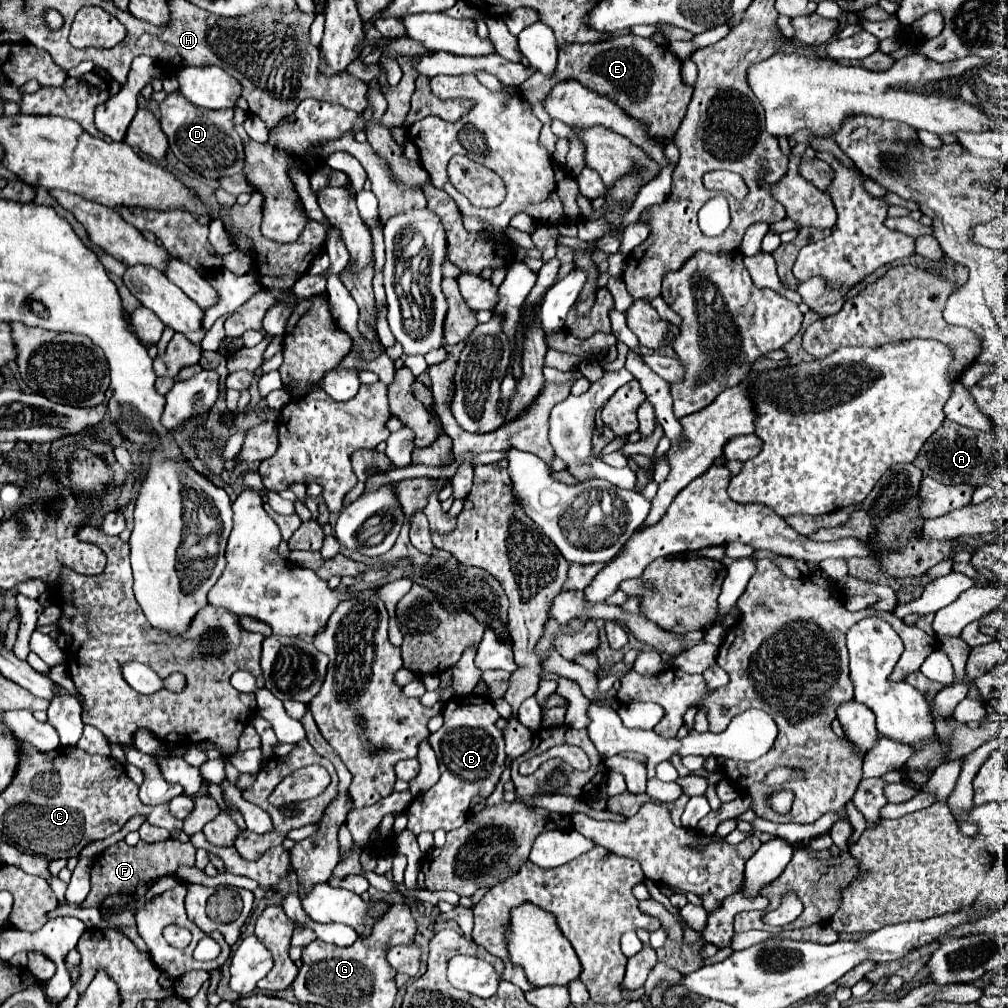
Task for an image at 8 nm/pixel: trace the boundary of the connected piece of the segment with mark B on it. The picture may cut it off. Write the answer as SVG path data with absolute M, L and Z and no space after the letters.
M480 695L454 697L444 707L444 725L432 733L430 745L440 763L440 781L418 795L406 809L408 831L420 835L436 829L452 831L466 823L468 807L474 797L492 795L500 781L500 759L504 759L504 735L496 727L500 715L492 707L490 699Z

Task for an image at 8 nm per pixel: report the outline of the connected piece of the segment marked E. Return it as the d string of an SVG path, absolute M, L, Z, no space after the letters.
M622 35L608 43L586 43L586 45L566 45L558 51L558 71L554 71L554 79L546 79L542 73L536 73L526 83L520 85L528 101L532 103L534 115L540 115L542 99L558 81L574 79L580 81L590 91L596 91L602 97L614 99L618 107L622 107L634 119L642 119L646 123L646 131L654 137L672 139L680 121L686 115L686 107L692 97L692 87L682 83L682 63L668 49L654 45L650 39L638 35Z

